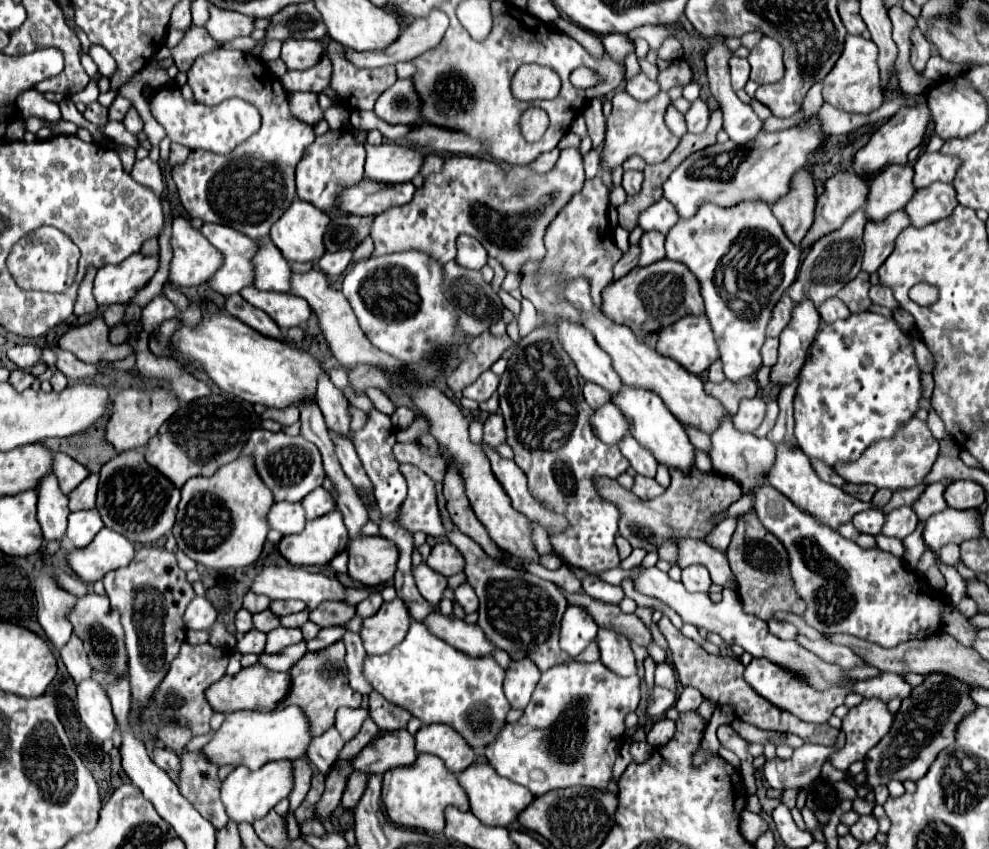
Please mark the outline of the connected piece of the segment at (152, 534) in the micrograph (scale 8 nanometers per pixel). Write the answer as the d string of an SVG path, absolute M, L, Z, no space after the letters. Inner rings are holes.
M135 448L117 454L99 474L97 510L107 528L131 538L135 544L149 544L171 532L179 504L179 488L153 468L141 450Z

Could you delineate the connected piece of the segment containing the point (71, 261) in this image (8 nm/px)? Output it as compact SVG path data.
M41 226L27 236L23 236L7 258L7 268L15 276L15 282L25 290L45 290L63 292L77 274L79 248L75 242L53 226Z

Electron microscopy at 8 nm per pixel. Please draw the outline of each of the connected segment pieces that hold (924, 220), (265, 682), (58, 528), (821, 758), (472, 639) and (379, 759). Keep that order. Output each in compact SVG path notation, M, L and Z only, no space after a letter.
M933 182L927 188L921 188L907 202L905 212L911 218L913 226L925 226L935 220L949 216L959 202L955 200L955 188L949 182Z
M253 664L241 668L235 676L225 676L221 682L215 682L207 688L207 700L217 712L235 712L235 710L271 710L289 694L289 672L275 672L263 664Z
M55 474L47 476L47 482L39 484L39 504L37 504L37 520L43 528L45 540L63 540L67 530L67 496L59 492Z
M805 744L793 752L789 760L767 760L763 766L763 776L767 784L775 790L785 788L807 788L813 780L821 776L823 762L837 752L835 746Z
M435 612L431 620L425 620L425 626L435 636L439 636L441 640L445 640L447 644L451 644L453 648L457 648L467 656L483 658L483 656L493 656L495 652L495 646L487 640L483 630L477 624L467 624L461 618L441 616L441 612Z
M407 730L387 732L375 742L367 744L363 752L355 758L355 770L365 770L369 774L383 774L397 766L411 766L417 760L415 736Z

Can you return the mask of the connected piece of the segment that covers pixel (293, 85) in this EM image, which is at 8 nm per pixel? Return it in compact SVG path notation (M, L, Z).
M325 52L315 66L307 68L307 70L295 70L295 72L289 70L285 76L281 76L281 84L287 92L301 90L301 92L319 94L321 90L329 87L331 70L333 70L333 62L331 62L329 54Z

